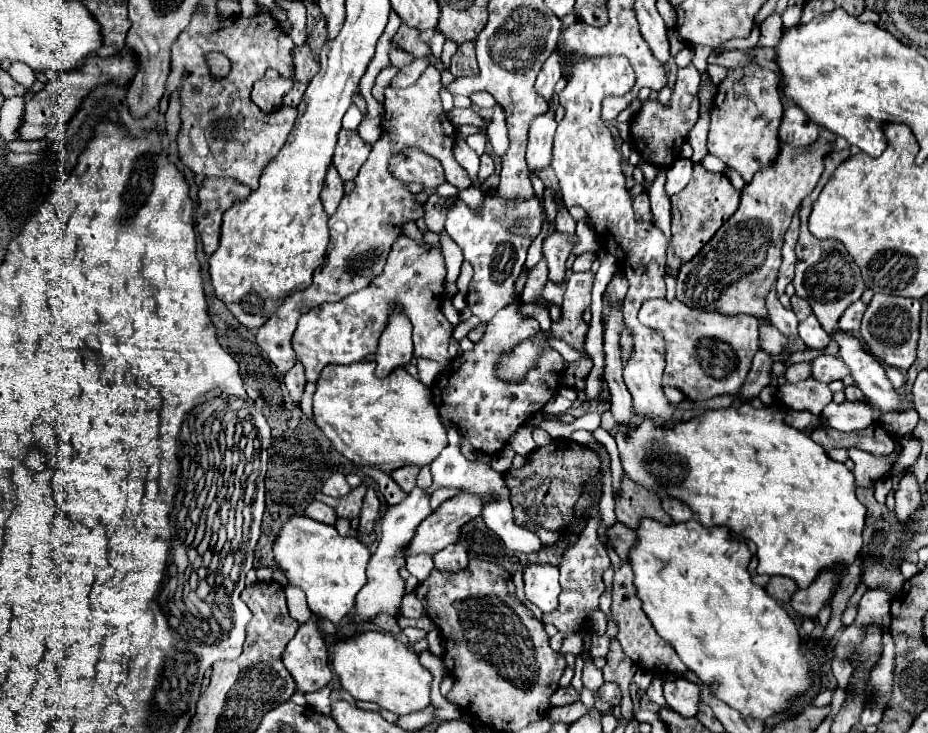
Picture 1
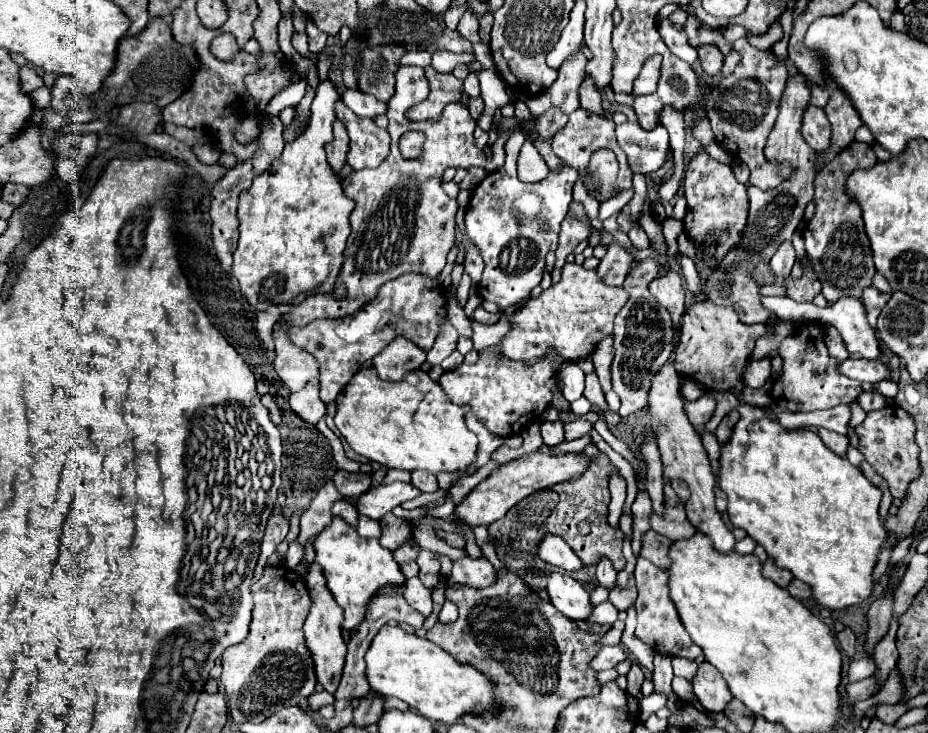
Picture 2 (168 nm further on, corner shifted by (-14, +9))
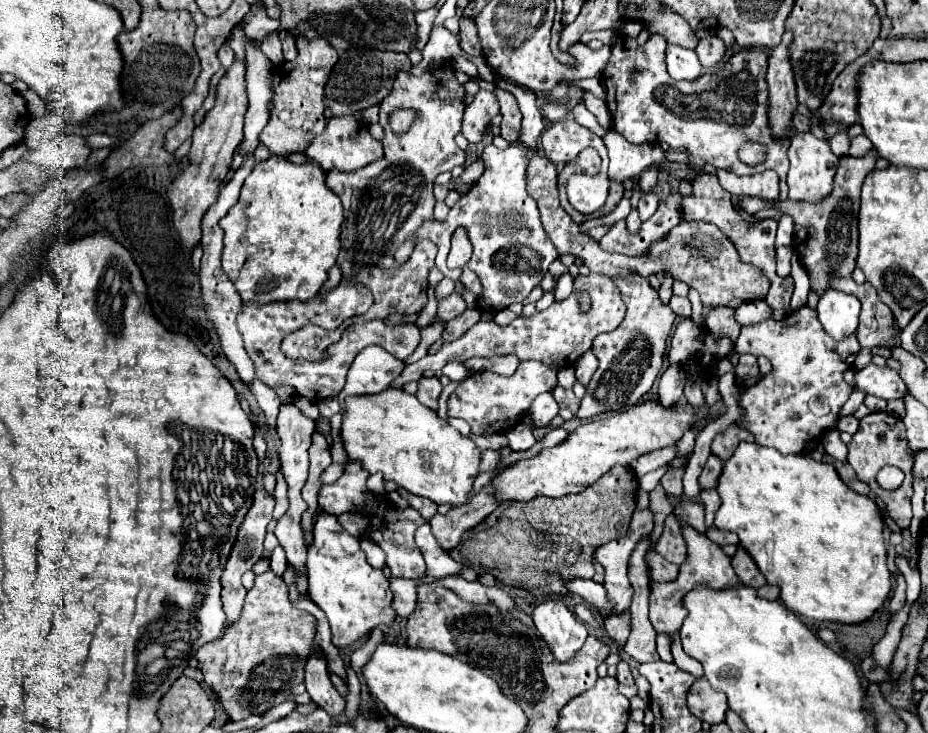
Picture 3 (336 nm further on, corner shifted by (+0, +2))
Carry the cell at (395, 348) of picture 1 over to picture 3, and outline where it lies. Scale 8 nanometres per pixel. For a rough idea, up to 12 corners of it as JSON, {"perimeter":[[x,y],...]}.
{"perimeter":[[381,347],[361,351],[337,395],[373,395],[401,375],[403,361]]}

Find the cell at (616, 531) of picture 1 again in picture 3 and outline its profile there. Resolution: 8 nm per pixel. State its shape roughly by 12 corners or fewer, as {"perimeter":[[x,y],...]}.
{"perimeter":[[655,551],[647,555],[655,583],[675,581],[677,565]]}

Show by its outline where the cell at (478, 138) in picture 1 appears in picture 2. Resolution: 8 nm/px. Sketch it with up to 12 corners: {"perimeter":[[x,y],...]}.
{"perimeter":[[481,68],[481,82],[485,112],[479,126],[489,132],[493,114],[507,102],[507,84],[495,70]]}

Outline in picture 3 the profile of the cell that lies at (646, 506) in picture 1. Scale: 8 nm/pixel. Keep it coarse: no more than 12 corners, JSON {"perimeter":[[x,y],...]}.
{"perimeter":[[675,517],[665,519],[665,529],[655,551],[675,565],[687,559],[685,539]]}

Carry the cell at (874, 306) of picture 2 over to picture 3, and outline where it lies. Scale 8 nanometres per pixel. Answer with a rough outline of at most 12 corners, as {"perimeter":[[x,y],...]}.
{"perimeter":[[829,275],[829,285],[861,301],[863,349],[895,349],[901,329],[869,281]]}

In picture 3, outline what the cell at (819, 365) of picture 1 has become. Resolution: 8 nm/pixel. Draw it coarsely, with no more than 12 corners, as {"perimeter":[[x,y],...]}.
{"perimeter":[[893,367],[855,373],[855,387],[885,401],[909,391]]}

